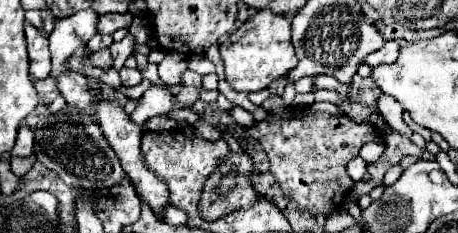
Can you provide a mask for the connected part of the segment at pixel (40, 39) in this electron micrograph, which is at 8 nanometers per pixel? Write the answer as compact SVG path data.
M26 26L26 40L28 40L28 58L30 58L30 78L40 80L50 74L50 50L48 50L48 36L34 28Z

